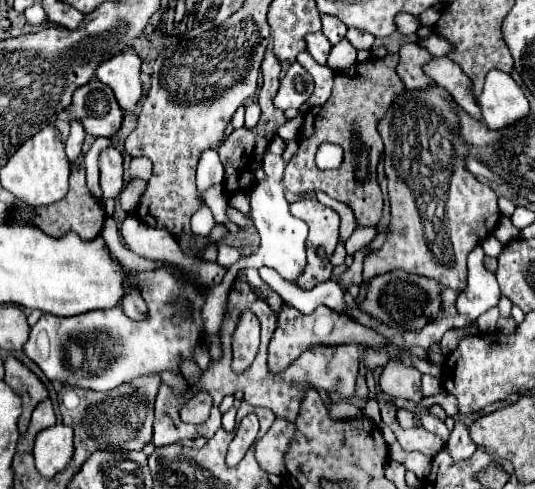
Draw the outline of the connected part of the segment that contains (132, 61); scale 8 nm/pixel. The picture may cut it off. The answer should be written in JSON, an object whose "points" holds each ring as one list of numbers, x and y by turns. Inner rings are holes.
{"points":[[127,48,115,58,109,58,107,62,99,64,99,70,95,74,99,82,107,84,113,90,123,110,135,112,137,102,143,94,139,72,141,72,141,58,135,54,133,48]]}

